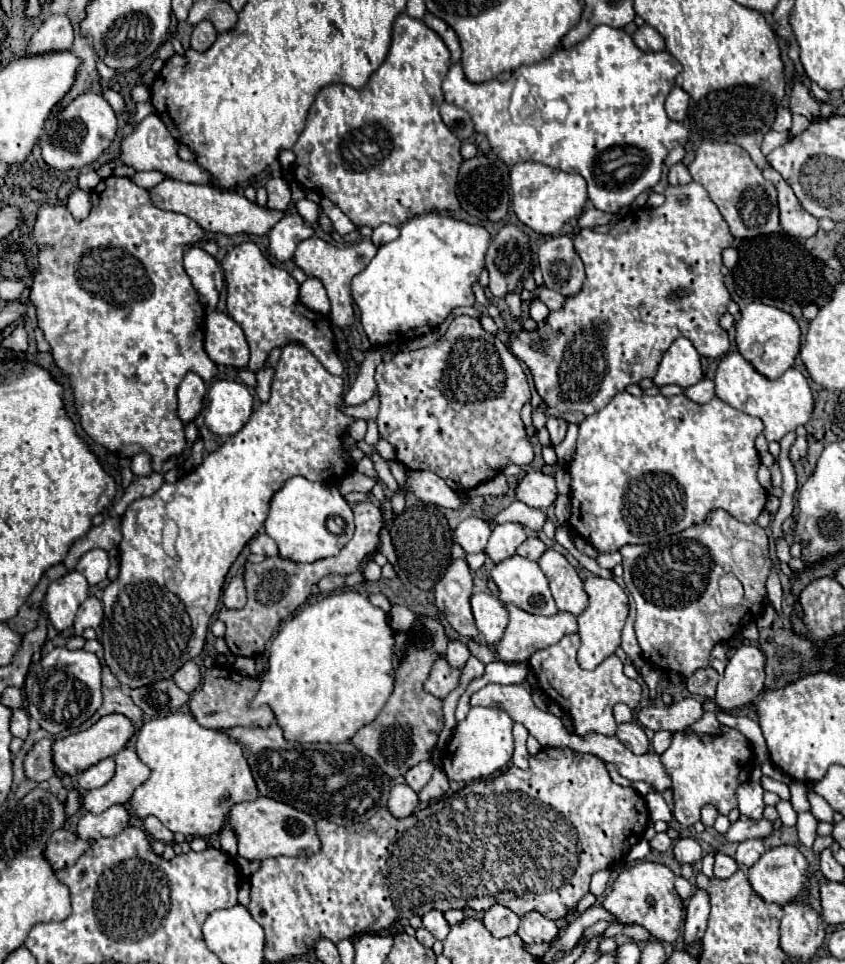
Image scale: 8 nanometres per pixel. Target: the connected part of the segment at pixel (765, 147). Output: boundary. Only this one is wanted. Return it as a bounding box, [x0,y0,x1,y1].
[761,131,791,155]

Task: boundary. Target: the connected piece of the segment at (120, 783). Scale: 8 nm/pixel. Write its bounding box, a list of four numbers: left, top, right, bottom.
[83,747,151,813]

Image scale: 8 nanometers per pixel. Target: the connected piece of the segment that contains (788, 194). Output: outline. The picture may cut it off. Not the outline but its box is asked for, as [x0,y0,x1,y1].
[763,167,819,239]

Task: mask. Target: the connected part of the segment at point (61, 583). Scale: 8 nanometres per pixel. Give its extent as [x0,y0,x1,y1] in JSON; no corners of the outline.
[45,571,89,631]

